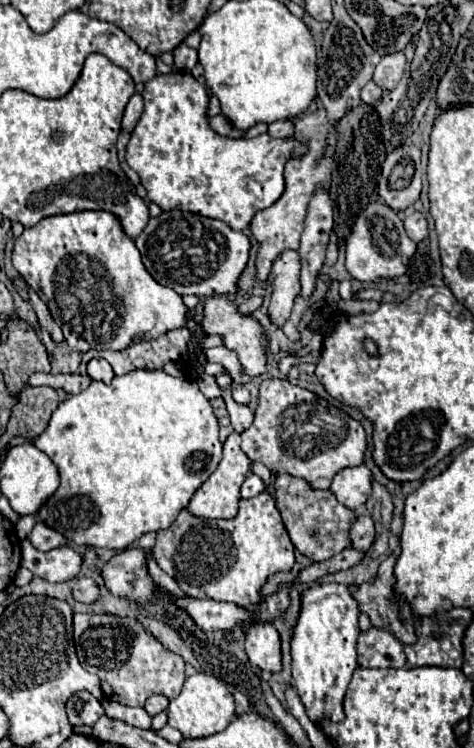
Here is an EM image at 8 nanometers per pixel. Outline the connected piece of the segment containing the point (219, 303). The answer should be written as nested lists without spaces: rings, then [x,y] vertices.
[[[215,295],[215,297],[205,299],[201,327],[207,335],[219,335],[223,339],[223,345],[237,355],[245,375],[259,377],[267,371],[267,347],[269,347],[267,345],[267,341],[269,341],[267,331],[257,319],[253,319],[251,315],[243,315],[233,299],[223,297],[223,295]]]

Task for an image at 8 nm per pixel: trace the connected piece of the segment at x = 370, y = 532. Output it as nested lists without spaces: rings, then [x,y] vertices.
[[[359,515],[353,529],[351,529],[351,539],[353,539],[353,547],[367,551],[373,541],[375,541],[375,523],[373,519],[369,519],[369,515]]]

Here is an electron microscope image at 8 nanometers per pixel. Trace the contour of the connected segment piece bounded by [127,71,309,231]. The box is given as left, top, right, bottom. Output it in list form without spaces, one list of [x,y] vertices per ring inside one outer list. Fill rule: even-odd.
[[[169,73],[169,75],[157,75],[149,83],[145,83],[143,91],[145,111],[131,133],[129,145],[127,145],[127,163],[131,169],[135,169],[141,177],[141,185],[147,189],[149,201],[157,203],[163,211],[181,209],[191,211],[203,217],[221,219],[229,223],[229,227],[243,231],[253,215],[261,209],[271,207],[285,189],[283,169],[289,159],[307,155],[309,147],[305,141],[297,137],[287,139],[273,139],[271,135],[263,133],[259,137],[247,139],[229,139],[215,133],[209,125],[207,107],[209,107],[209,95],[201,83],[195,81],[191,73]]]

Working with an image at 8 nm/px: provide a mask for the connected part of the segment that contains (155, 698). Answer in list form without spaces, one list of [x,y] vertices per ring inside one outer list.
[[[151,695],[151,697],[147,699],[147,703],[145,703],[145,711],[147,711],[151,717],[155,717],[157,713],[165,711],[167,705],[169,705],[169,699],[167,699],[167,697],[163,697],[163,695]]]

